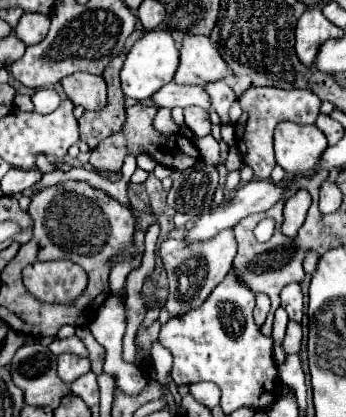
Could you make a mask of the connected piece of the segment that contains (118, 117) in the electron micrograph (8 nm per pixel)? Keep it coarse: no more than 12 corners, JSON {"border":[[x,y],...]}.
{"border":[[126,55],[104,69],[108,105],[86,111],[80,139],[96,149],[126,123],[120,69]]}

